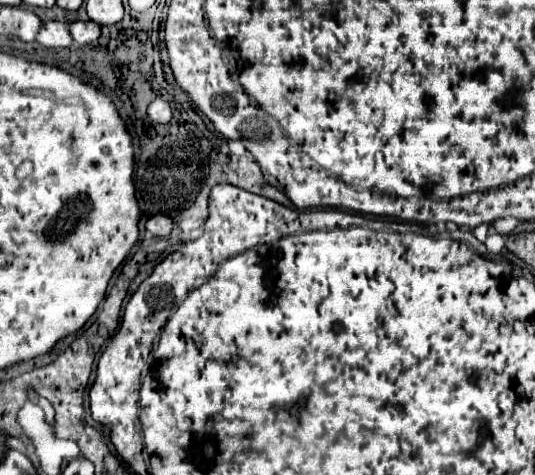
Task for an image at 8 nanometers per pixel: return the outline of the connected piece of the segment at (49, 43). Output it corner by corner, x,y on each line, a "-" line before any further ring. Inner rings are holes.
60,20
44,22
36,40
46,48
72,46
72,34
68,34
68,22
60,22

